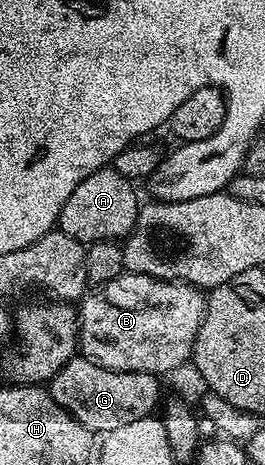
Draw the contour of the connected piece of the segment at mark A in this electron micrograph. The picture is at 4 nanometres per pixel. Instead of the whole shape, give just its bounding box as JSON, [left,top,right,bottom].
[59,166,142,245]

